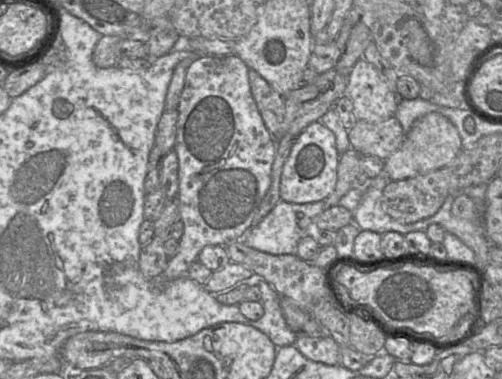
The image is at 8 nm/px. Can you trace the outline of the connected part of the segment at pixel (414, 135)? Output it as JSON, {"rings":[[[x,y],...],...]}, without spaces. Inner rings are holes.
{"rings":[[[429,113],[413,124],[401,146],[384,161],[384,173],[389,181],[414,178],[445,167],[461,150],[462,142],[456,127],[445,116]]]}

